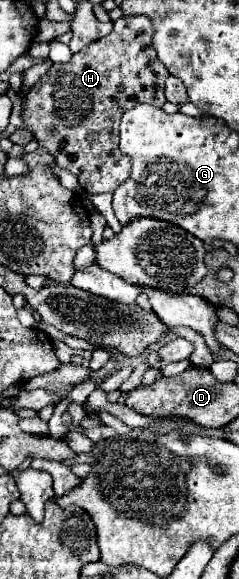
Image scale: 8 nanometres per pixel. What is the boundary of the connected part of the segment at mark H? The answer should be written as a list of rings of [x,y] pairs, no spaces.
[[[123,16],[115,20],[111,34],[73,54],[71,62],[53,64],[49,72],[29,90],[23,102],[23,128],[31,130],[39,146],[43,146],[55,158],[55,164],[73,172],[79,178],[81,188],[89,194],[115,192],[115,188],[119,188],[131,172],[131,158],[123,156],[119,150],[121,114],[137,104],[151,104],[161,108],[167,102],[165,78],[169,72],[155,56],[155,48],[151,48],[151,32],[153,28],[147,16]]]

